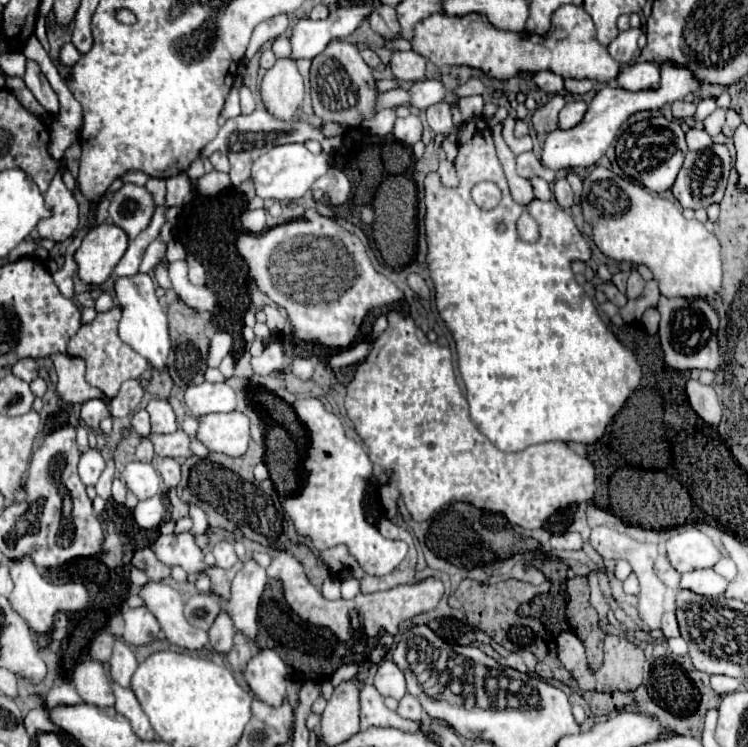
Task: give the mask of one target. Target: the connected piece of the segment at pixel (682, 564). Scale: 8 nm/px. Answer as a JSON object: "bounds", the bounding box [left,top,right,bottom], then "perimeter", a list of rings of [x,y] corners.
{"bounds":[665,525,721,573],"perimeter":[[[691,525],[675,529],[675,533],[667,539],[665,549],[671,565],[679,573],[711,569],[721,559],[721,551],[711,541],[711,537]]]}

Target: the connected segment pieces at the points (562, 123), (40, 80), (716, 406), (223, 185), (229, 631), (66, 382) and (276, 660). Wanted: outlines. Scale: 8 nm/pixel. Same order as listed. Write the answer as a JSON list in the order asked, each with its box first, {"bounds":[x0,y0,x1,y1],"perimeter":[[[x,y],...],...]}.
[{"bounds":[559,101,587,129],"perimeter":[[[569,101],[561,111],[559,111],[559,127],[569,129],[575,127],[581,121],[581,115],[585,115],[587,103],[585,101]]]},{"bounds":[23,61,59,115],"perimeter":[[[27,61],[27,75],[23,79],[25,79],[25,85],[31,89],[31,93],[35,95],[35,99],[45,107],[45,111],[51,115],[59,115],[59,99],[51,89],[49,81],[45,79],[45,75],[41,75],[41,69],[37,67],[37,63]]]},{"bounds":[685,379,721,427],"perimeter":[[[689,379],[685,383],[685,393],[687,393],[691,407],[705,423],[715,427],[721,421],[721,403],[711,385],[703,385],[695,379]]]},{"bounds":[197,171,231,197],"perimeter":[[[211,171],[207,175],[203,175],[197,181],[197,191],[203,197],[217,197],[221,191],[231,187],[231,179],[227,173],[219,173],[219,171]]]},{"bounds":[209,611,235,655],"perimeter":[[[223,611],[223,613],[215,619],[213,627],[209,629],[209,643],[211,643],[211,647],[213,647],[217,653],[227,655],[227,653],[231,651],[231,647],[233,647],[233,635],[235,635],[233,621],[231,621],[231,617]]]},{"bounds":[50,353,101,405],"perimeter":[[[60,353],[50,356],[59,375],[57,381],[57,395],[61,401],[71,405],[81,405],[89,399],[101,397],[101,391],[85,381],[85,361],[83,359],[69,359]]]},{"bounds":[245,649,285,707],"perimeter":[[[273,649],[259,651],[245,669],[245,681],[255,697],[271,707],[281,707],[285,701],[285,663]]]}]

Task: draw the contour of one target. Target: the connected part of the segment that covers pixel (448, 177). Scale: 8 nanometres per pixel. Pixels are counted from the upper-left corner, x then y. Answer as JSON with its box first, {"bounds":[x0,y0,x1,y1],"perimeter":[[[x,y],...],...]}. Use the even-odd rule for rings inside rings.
{"bounds":[437,159,457,187],"perimeter":[[[443,159],[443,161],[439,163],[439,169],[437,169],[437,173],[441,175],[441,181],[443,181],[447,187],[453,187],[453,183],[457,183],[457,177],[455,177],[453,163],[451,163],[451,161]]]}

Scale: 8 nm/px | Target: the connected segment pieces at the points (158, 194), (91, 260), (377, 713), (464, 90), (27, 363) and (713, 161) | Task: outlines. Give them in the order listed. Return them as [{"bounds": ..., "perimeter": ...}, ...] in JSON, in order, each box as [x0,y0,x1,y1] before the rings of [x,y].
[{"bounds":[145,177,165,207],"perimeter":[[[151,177],[151,179],[147,181],[145,189],[151,193],[151,197],[153,197],[153,201],[155,201],[157,207],[161,207],[161,205],[165,203],[165,181],[163,181],[163,179],[153,179],[153,177]]]},{"bounds":[75,225,127,285],"perimeter":[[[95,225],[75,251],[77,275],[87,285],[101,285],[125,253],[127,235],[117,225]]]},{"bounds":[359,683,421,731],"perimeter":[[[365,683],[361,687],[359,703],[361,703],[361,729],[363,731],[367,727],[397,727],[403,731],[415,731],[415,729],[419,731],[421,729],[419,723],[403,719],[395,711],[387,709],[383,703],[383,697],[371,683]]]},{"bounds":[453,77,485,97],"perimeter":[[[471,77],[467,83],[463,83],[463,85],[459,85],[455,91],[453,91],[457,97],[469,97],[469,95],[481,95],[481,93],[485,93],[485,85],[483,85],[483,81],[481,79],[477,79],[477,77]]]},{"bounds":[13,359,39,383],"perimeter":[[[19,359],[15,363],[15,367],[13,367],[13,375],[19,377],[19,379],[23,379],[23,381],[27,381],[27,383],[31,383],[33,379],[37,379],[37,375],[39,375],[37,371],[39,369],[37,369],[37,363],[33,359]]]},{"bounds":[671,145,731,209],"perimeter":[[[713,145],[711,149],[705,149],[705,151],[689,151],[685,155],[685,163],[671,191],[675,199],[681,203],[681,207],[707,209],[713,203],[721,203],[725,187],[727,187],[729,171],[731,171],[731,157],[725,145]]]}]

